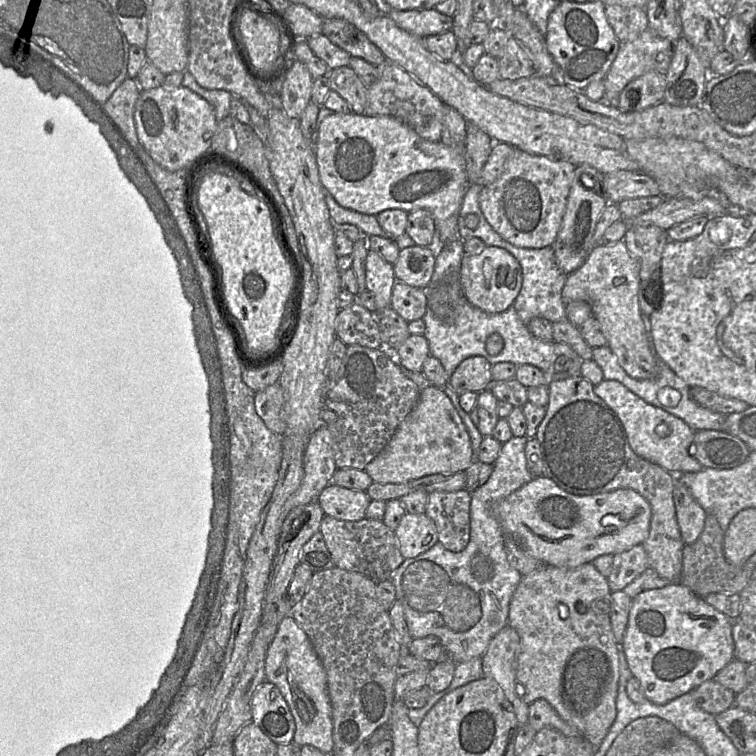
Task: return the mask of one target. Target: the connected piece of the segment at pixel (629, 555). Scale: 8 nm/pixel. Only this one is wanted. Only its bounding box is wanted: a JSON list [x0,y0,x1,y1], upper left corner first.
[606,544,650,590]

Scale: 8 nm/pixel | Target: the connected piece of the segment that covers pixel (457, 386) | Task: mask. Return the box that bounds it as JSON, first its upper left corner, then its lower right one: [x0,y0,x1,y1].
[449,356,492,396]

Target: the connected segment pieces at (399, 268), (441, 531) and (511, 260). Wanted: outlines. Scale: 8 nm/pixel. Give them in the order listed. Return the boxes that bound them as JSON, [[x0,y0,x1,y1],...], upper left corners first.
[[393,245,435,289],[425,489,471,552],[459,246,522,314]]

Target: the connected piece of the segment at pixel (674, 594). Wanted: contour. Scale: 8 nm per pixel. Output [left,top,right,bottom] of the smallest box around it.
[622,582,734,704]

